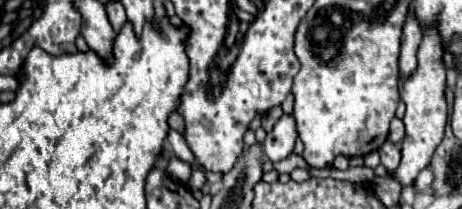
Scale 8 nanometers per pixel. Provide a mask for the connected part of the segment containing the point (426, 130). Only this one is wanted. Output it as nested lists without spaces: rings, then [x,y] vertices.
[[[434,28],[424,32],[422,46],[418,48],[418,70],[404,82],[402,90],[402,100],[406,104],[406,116],[404,116],[404,126],[406,126],[406,136],[400,144],[402,150],[402,160],[400,166],[394,172],[396,182],[400,182],[402,188],[412,186],[418,174],[428,168],[432,154],[438,146],[438,142],[444,136],[444,126],[446,126],[446,100],[444,100],[444,88],[446,88],[446,68],[442,66],[442,54],[444,48],[440,44],[438,32]]]

